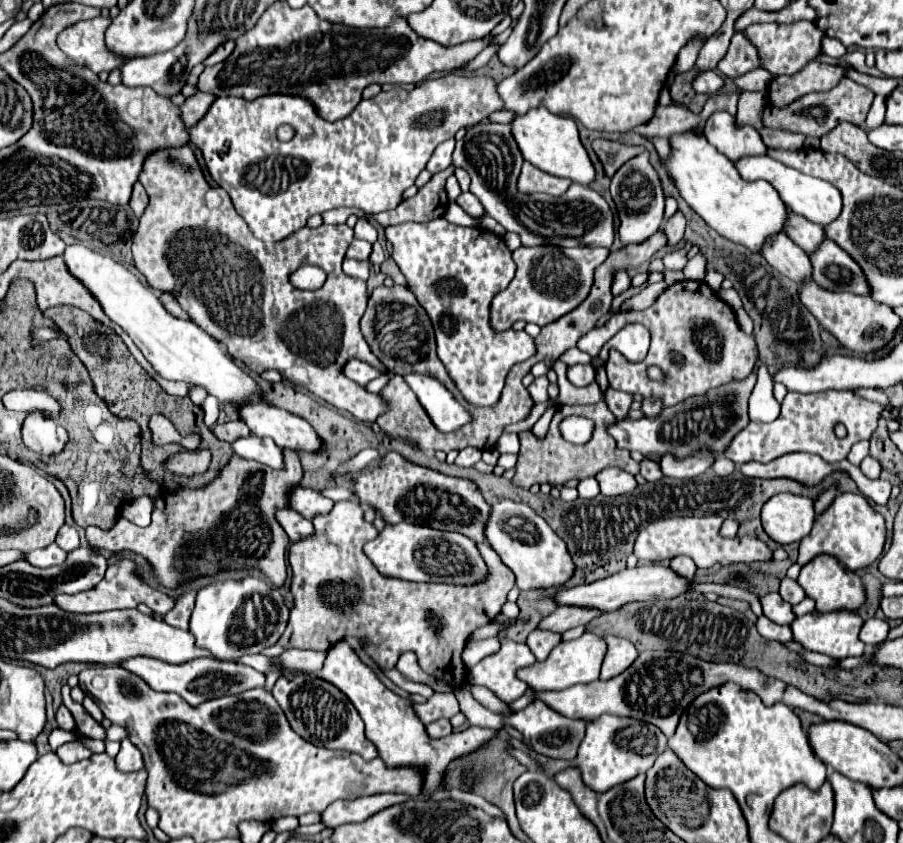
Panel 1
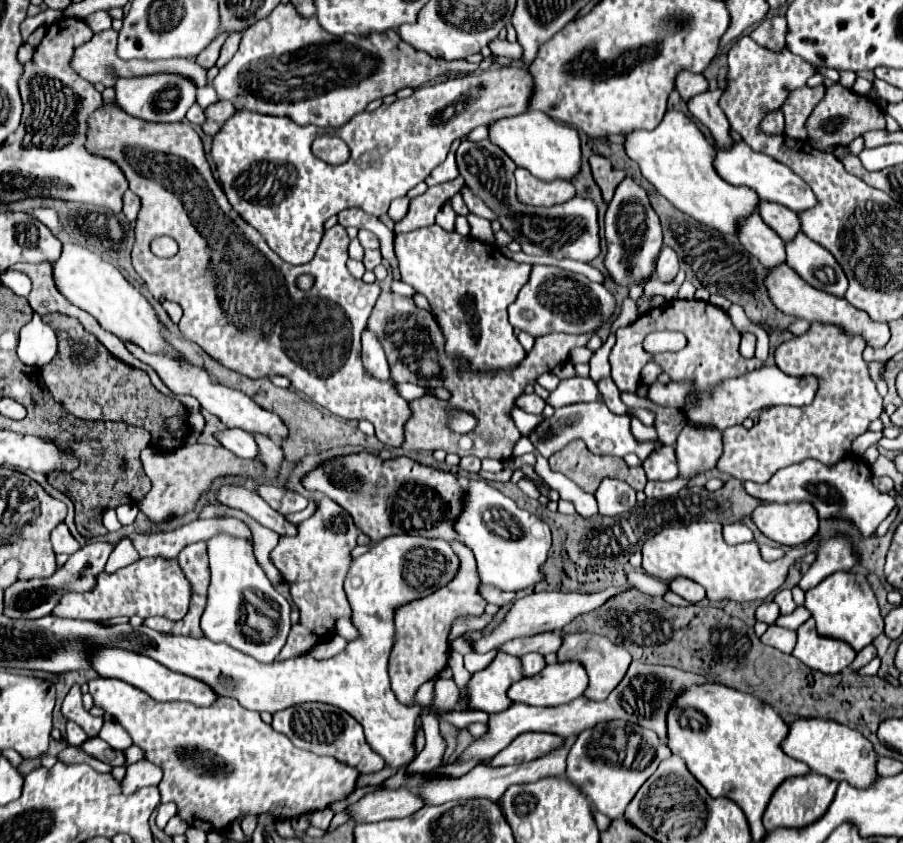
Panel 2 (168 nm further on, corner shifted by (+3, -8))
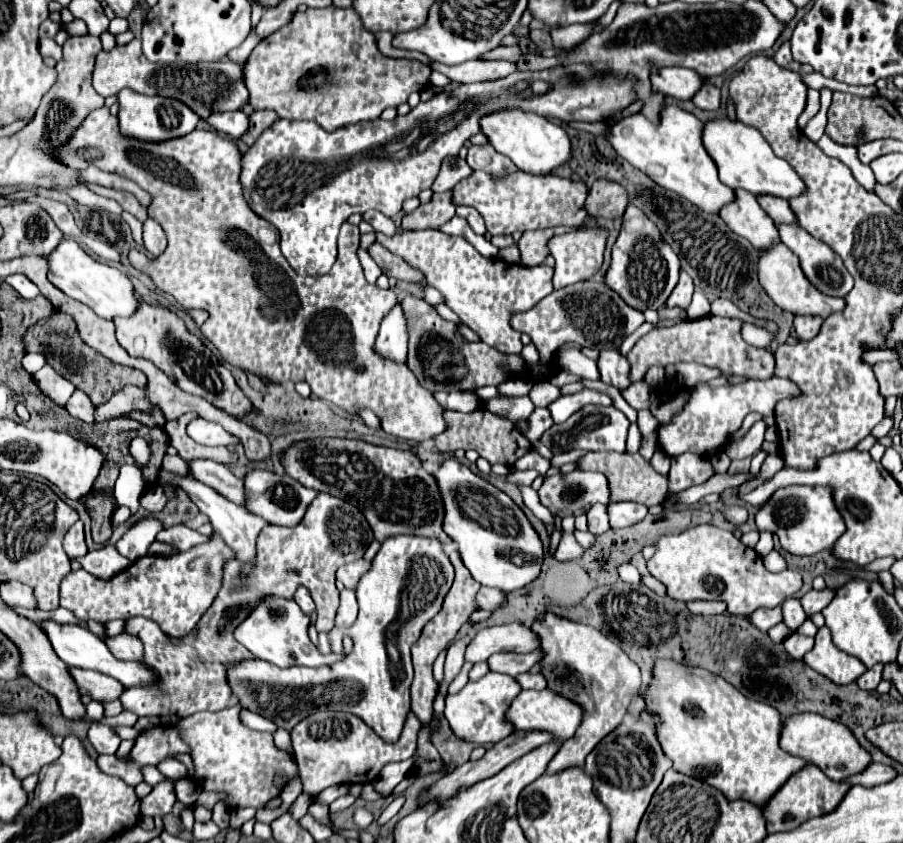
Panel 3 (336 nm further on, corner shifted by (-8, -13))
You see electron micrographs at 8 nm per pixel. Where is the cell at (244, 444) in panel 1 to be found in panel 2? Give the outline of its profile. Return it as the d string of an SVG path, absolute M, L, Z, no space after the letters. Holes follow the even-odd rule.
M226 428L226 430L216 432L214 436L224 448L232 450L240 458L252 458L254 460L258 454L258 446L256 446L254 438L248 432L242 432L240 428Z

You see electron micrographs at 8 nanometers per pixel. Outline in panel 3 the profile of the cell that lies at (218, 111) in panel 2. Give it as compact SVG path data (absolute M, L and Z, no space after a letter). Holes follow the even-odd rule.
M255 109L249 115L249 129L247 129L245 135L241 135L241 141L251 145L261 135L261 131L267 129L273 121L277 121L277 115L273 111L259 111L259 109Z

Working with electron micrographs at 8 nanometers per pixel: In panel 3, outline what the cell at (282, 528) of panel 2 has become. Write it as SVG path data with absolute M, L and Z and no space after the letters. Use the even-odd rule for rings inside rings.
M193 459L189 463L189 467L191 467L197 481L213 487L215 491L219 491L229 501L233 501L237 505L247 503L247 493L245 493L243 479L235 477L225 465L215 463L211 459Z

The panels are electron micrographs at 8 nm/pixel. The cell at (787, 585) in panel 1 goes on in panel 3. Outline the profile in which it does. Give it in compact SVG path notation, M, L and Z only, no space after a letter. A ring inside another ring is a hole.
M791 597L791 599L787 599L787 601L783 603L783 623L785 623L789 629L795 631L805 619L807 619L807 615L805 615L799 599Z

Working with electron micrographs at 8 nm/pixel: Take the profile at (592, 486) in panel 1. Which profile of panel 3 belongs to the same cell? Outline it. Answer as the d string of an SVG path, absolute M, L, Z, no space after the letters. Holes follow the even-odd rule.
M593 505L589 511L587 511L587 519L589 519L589 531L599 535L599 533L605 533L609 529L609 519L607 519L607 505Z

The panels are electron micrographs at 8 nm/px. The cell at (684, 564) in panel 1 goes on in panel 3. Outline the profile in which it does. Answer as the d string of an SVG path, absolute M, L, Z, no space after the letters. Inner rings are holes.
M689 601L687 607L699 615L719 615L725 611L725 601Z

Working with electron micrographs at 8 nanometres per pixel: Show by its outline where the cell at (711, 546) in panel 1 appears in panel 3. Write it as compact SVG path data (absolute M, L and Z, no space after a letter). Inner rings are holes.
M697 525L679 535L661 537L657 541L655 555L647 561L647 569L667 587L667 595L673 599L679 601L721 599L727 603L727 611L731 615L745 615L745 617L761 607L781 605L785 599L793 597L801 589L801 575L797 571L785 569L781 573L769 573L763 565L763 559L751 547L745 547L731 531L723 531L715 525Z

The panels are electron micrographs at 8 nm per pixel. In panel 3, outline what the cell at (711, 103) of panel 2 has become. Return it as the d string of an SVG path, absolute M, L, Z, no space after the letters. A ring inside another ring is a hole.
M705 81L701 91L693 97L693 103L703 111L717 111L721 107L721 91Z

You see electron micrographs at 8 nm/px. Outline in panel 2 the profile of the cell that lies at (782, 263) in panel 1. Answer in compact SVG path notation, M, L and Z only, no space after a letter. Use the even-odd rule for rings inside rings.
M758 214L746 216L746 220L738 224L736 236L742 242L742 246L750 254L754 254L766 268L772 268L786 260L782 238L774 234L774 230L766 226Z

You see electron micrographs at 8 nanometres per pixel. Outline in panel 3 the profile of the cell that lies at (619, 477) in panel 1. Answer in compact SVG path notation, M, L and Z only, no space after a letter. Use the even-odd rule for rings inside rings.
M621 501L621 503L609 503L609 523L611 527L629 527L639 521L643 521L647 515L647 507L635 501Z

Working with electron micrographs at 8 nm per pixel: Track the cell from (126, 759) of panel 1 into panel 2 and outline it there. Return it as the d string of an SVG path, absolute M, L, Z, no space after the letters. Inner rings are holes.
M140 760L140 762L128 766L126 778L122 782L122 792L134 794L138 788L158 786L160 780L162 780L162 770L154 764L150 764L148 760Z

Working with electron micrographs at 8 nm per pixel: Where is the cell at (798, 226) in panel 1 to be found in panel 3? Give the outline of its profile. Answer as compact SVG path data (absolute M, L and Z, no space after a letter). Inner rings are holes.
M757 197L757 201L777 225L793 225L793 223L797 223L797 217L793 215L793 211L791 211L791 207L789 207L789 203L785 199Z

